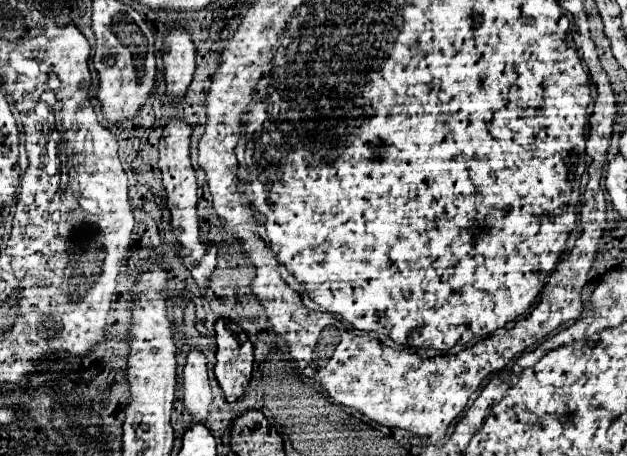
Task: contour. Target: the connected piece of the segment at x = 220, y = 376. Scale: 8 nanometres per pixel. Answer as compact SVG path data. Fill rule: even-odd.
M222 319L216 323L216 345L214 375L226 401L234 403L244 395L252 377L252 343L236 323Z

